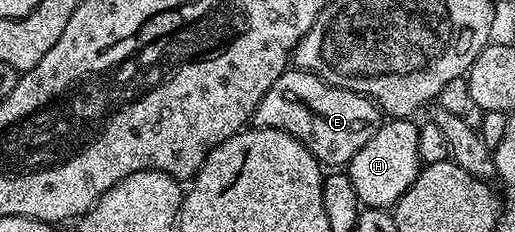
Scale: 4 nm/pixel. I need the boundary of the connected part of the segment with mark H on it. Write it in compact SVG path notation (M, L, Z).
M389 118L381 122L378 133L374 133L374 137L370 137L370 141L366 141L366 145L362 145L362 149L358 149L358 153L354 153L354 157L346 164L346 173L354 185L354 193L358 193L365 208L391 208L418 177L422 166L418 153L420 129L412 122L411 118Z

